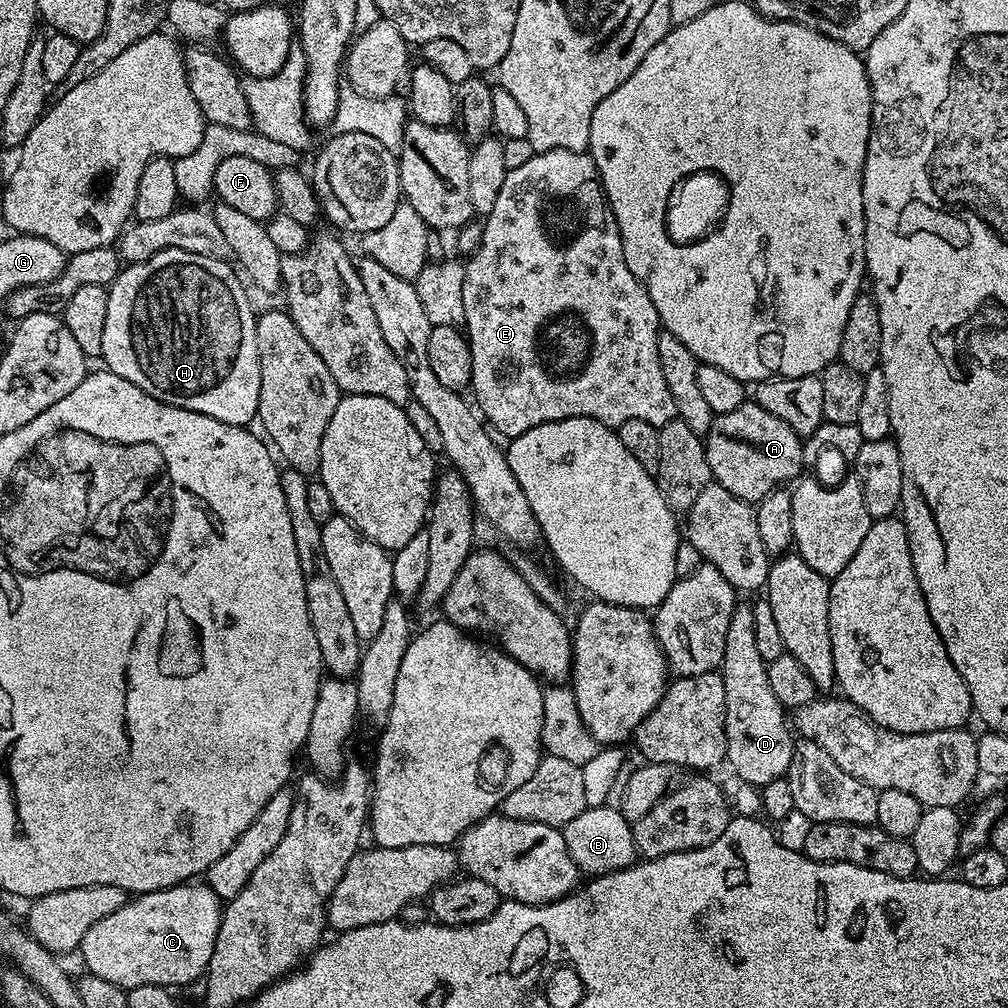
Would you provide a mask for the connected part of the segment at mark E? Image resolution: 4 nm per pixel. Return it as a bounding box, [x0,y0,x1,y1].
[462,152,677,438]

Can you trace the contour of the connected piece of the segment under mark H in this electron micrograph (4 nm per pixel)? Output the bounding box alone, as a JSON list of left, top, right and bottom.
[100,248,260,426]

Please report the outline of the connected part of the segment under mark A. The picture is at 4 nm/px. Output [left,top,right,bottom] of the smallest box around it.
[703,402,806,506]

